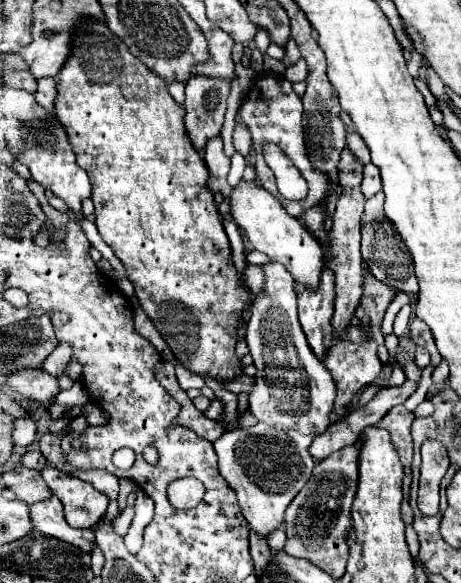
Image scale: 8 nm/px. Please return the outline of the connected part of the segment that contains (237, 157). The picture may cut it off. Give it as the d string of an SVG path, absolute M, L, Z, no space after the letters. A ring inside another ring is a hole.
M237 152L235 153L236 154L234 154L230 159L230 171L227 176L227 181L232 188L238 186L246 167L245 158L241 154L238 154Z

